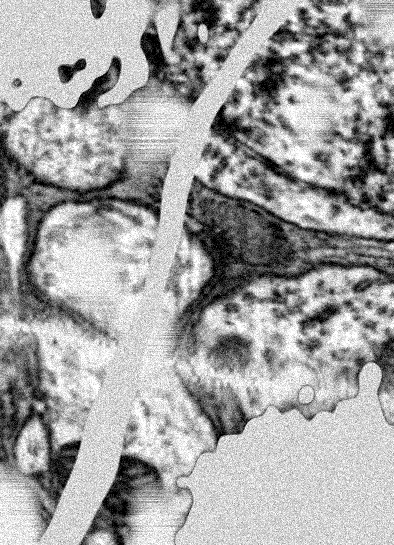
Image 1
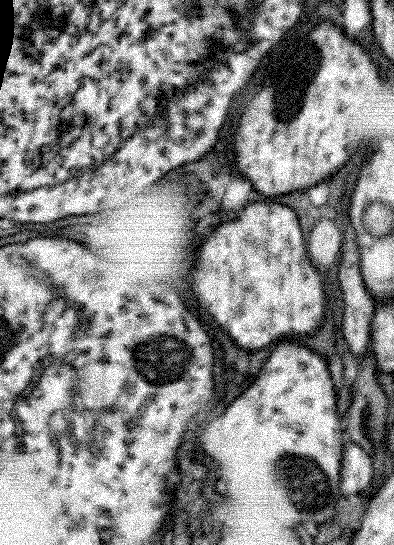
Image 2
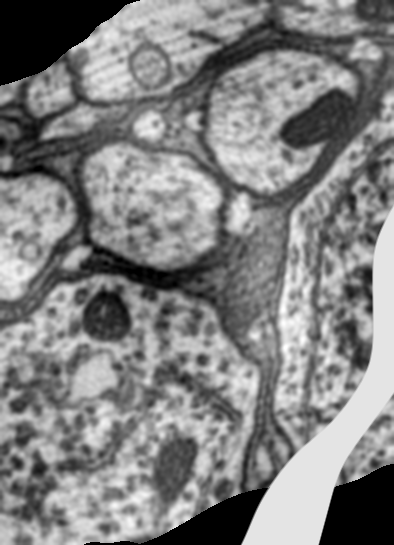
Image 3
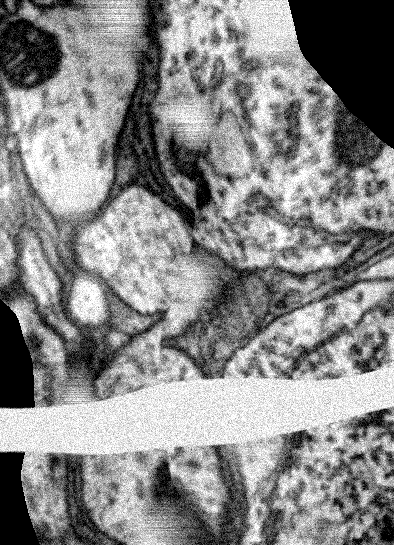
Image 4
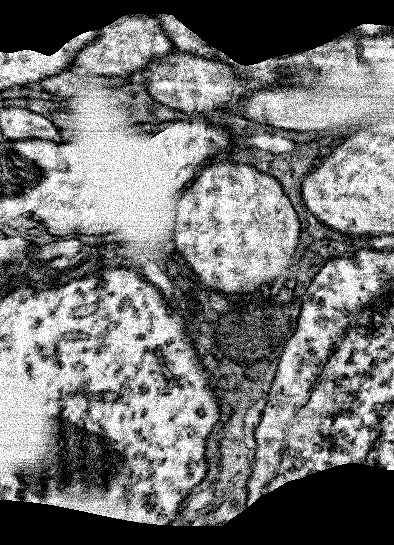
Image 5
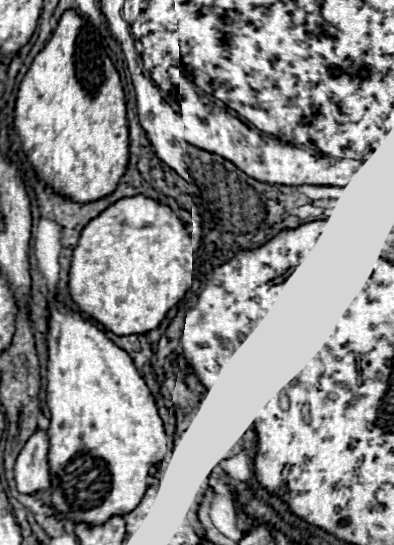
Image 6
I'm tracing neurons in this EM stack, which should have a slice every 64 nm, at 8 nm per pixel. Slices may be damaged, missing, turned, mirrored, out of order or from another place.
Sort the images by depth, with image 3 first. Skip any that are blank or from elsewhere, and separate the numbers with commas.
3, 2, 4, 1, 6, 5

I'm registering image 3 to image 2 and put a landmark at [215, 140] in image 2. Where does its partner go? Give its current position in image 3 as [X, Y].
[296, 203]

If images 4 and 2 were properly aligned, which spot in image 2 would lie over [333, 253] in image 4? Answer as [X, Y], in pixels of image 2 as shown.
[41, 256]

